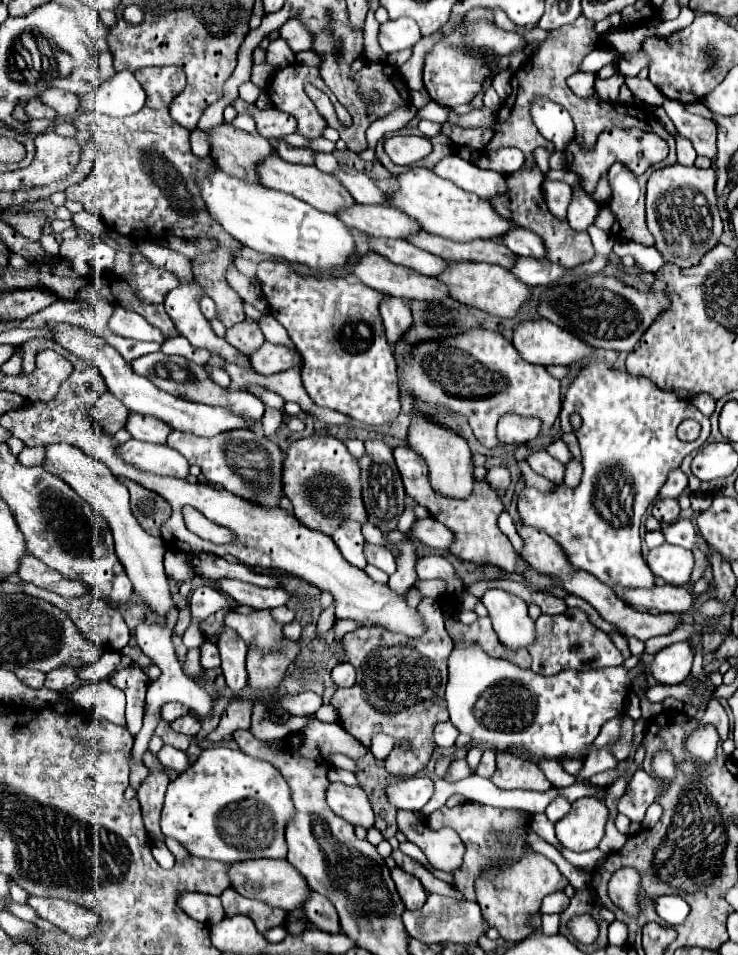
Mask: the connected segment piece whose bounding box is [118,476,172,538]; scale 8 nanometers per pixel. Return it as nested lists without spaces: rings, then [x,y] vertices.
[[[120,478],[118,480],[130,490],[130,504],[132,504],[132,514],[136,516],[136,520],[140,522],[140,526],[152,534],[152,536],[160,536],[160,526],[170,518],[172,508],[168,506],[168,502],[164,498],[160,498],[160,494],[128,480],[128,478]]]

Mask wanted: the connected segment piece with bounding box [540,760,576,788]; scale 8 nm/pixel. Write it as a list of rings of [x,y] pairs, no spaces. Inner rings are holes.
[[[544,760],[544,762],[540,762],[540,768],[544,770],[544,774],[546,774],[546,778],[552,782],[552,786],[560,786],[560,788],[562,788],[562,786],[570,786],[570,784],[576,782],[576,776],[568,774],[568,772],[562,768],[562,764],[556,762],[556,760],[552,760],[552,762]]]

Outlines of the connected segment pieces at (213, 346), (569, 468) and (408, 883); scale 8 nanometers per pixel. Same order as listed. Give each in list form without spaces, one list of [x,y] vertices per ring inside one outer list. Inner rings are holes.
[[[198,282],[182,284],[166,294],[164,308],[172,318],[172,322],[176,324],[180,336],[188,338],[190,344],[196,348],[206,348],[208,352],[222,356],[226,362],[234,362],[242,368],[250,368],[250,362],[234,346],[230,346],[224,338],[218,338],[212,332],[208,320],[202,316],[198,306],[202,294],[204,290]]]
[[[570,460],[570,462],[566,464],[566,478],[564,478],[564,484],[568,484],[568,486],[578,486],[580,478],[582,478],[582,466],[580,466],[580,462]]]
[[[394,868],[392,880],[394,880],[394,884],[400,892],[400,898],[408,910],[418,910],[426,902],[426,890],[422,888],[422,884],[416,876],[404,872],[402,868]]]

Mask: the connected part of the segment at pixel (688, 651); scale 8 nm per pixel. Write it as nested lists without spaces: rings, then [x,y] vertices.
[[[684,640],[662,648],[648,670],[660,684],[680,684],[690,676],[692,660],[694,648],[688,640]]]

